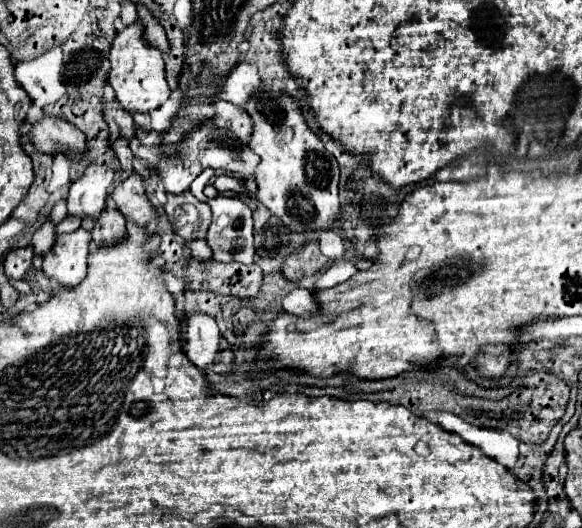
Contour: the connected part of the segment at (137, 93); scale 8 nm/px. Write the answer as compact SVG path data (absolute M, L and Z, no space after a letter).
M141 20L125 26L123 30L117 32L117 36L111 42L111 52L109 52L109 62L111 62L111 70L109 70L109 84L115 90L117 100L121 102L121 106L131 112L145 112L149 114L151 110L159 108L171 94L167 80L165 80L165 68L163 68L163 56L157 48L153 48L151 44L147 44L147 40L143 38L143 24Z

